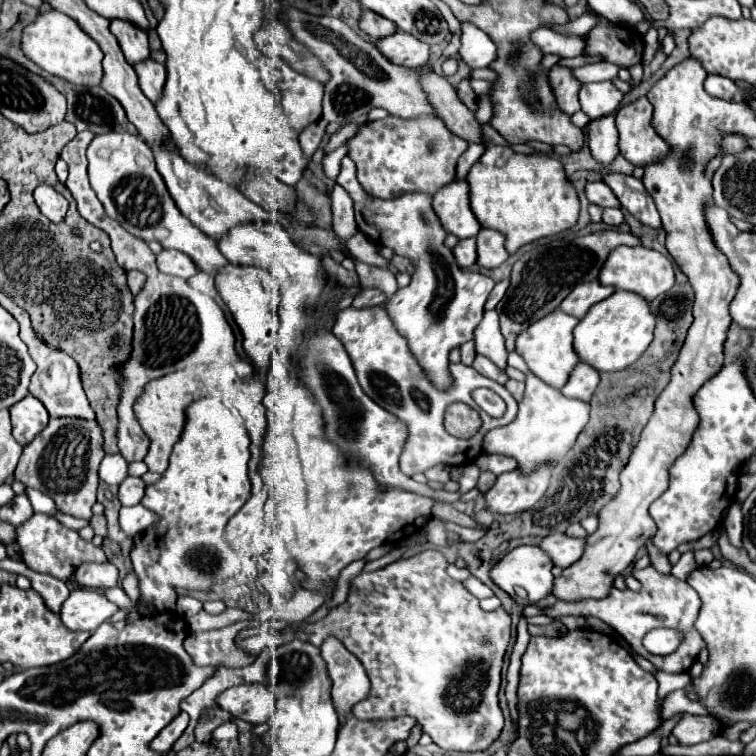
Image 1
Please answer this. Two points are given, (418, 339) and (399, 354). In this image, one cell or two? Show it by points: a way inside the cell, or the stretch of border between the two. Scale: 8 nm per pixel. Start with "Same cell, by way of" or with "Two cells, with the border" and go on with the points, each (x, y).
Two cells, with the border (388, 313), (389, 317), (392, 317), (393, 325), (396, 325), (400, 334), (407, 338), (409, 349), (431, 380)

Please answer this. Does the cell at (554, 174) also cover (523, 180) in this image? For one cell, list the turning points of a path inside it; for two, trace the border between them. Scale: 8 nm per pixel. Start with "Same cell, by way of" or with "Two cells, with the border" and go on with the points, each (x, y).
Same cell, by way of (535, 166)

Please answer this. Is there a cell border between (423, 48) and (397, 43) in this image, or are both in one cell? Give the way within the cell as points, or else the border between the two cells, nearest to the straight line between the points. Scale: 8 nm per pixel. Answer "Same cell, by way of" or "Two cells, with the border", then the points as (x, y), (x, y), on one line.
Same cell, by way of (410, 47)

